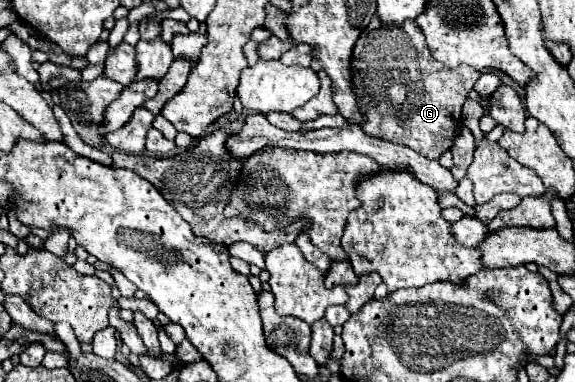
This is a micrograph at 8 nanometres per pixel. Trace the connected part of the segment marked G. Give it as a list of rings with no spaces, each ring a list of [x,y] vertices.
[[[375,18],[357,40],[353,52],[355,92],[367,116],[361,128],[371,136],[405,144],[421,156],[437,160],[453,148],[463,102],[479,76],[481,72],[467,64],[449,68],[437,62],[415,20],[383,24]]]

